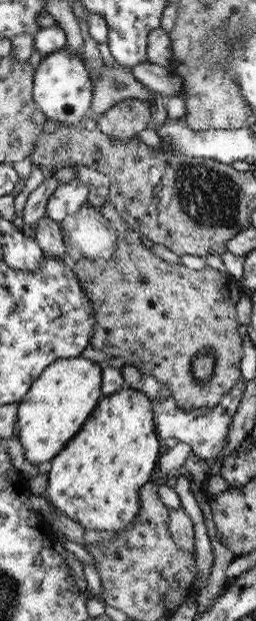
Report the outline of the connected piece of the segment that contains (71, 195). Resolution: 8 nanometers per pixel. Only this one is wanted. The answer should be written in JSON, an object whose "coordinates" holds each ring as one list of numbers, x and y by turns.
{"coordinates":[[74,179,54,191,48,199,45,215,60,223,68,215,74,215,86,203,89,196,88,185]]}

